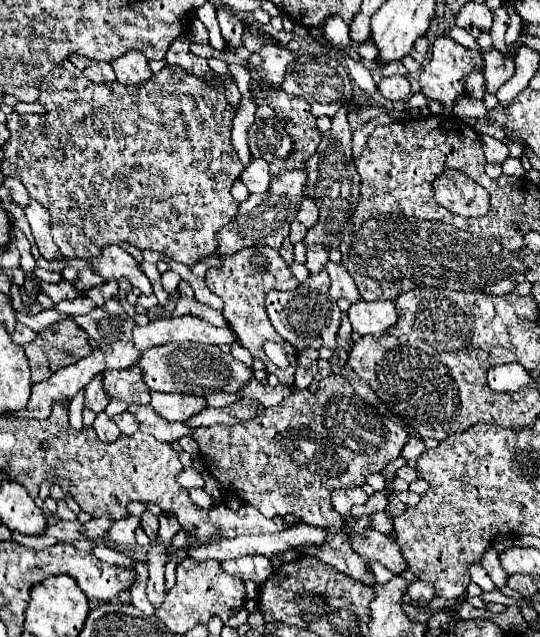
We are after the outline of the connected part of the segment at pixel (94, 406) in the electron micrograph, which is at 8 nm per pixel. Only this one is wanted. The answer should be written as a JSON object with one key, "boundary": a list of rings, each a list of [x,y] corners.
{"boundary":[[[96,375],[86,387],[84,387],[84,407],[100,413],[108,405],[110,399],[106,399],[106,393],[102,391],[102,375]]]}

